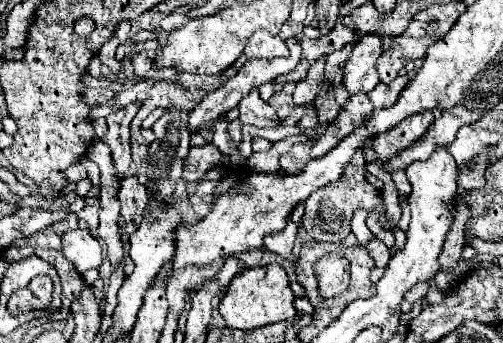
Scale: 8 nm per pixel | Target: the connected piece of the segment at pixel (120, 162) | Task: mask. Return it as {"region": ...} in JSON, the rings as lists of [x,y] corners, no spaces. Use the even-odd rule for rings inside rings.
{"region":[[[133,102],[125,108],[121,108],[115,114],[109,114],[107,120],[107,134],[101,138],[107,146],[111,146],[113,150],[113,164],[119,176],[123,176],[123,172],[131,166],[131,144],[129,144],[129,124],[133,120],[133,116],[137,114],[141,102]]]}

